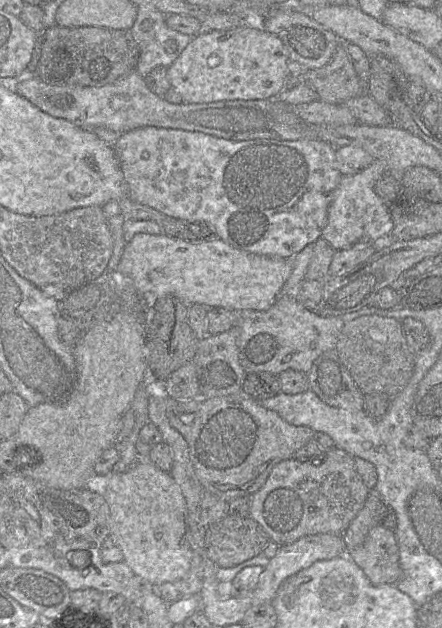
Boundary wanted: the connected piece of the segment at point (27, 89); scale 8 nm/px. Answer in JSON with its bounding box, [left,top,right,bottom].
[16,70,309,141]

